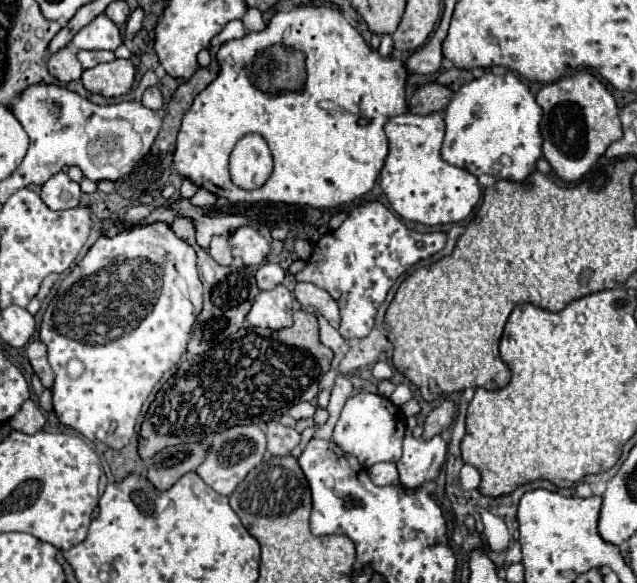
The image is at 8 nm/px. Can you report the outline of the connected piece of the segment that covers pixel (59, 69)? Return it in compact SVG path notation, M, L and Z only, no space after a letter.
M71 46L51 54L47 60L47 68L49 68L49 74L59 82L79 82L83 74L83 66L79 64L75 50Z

